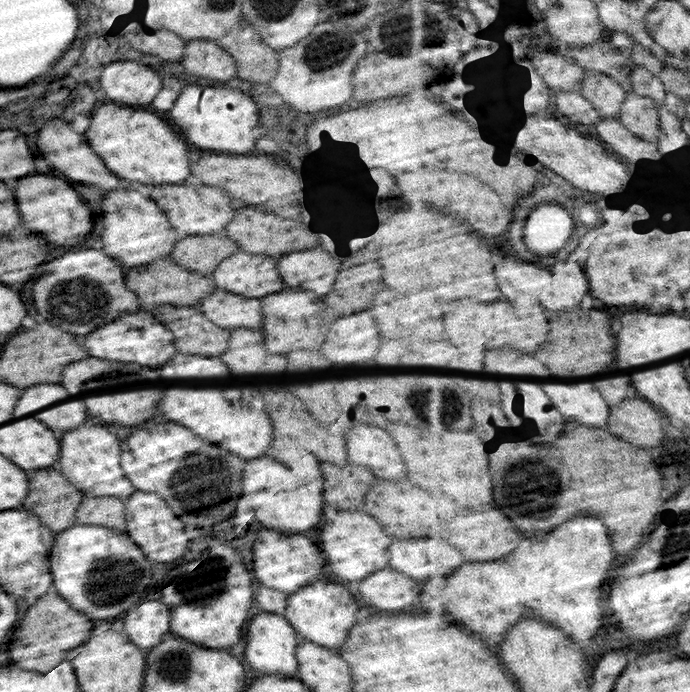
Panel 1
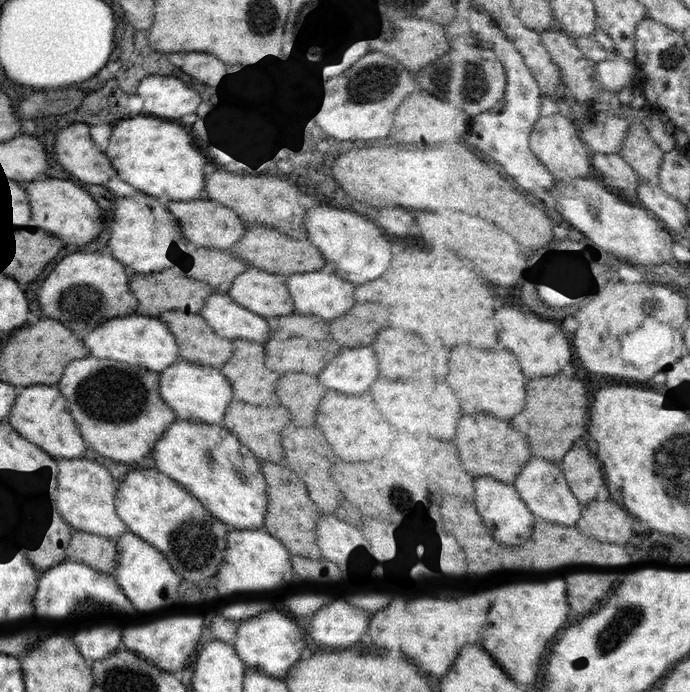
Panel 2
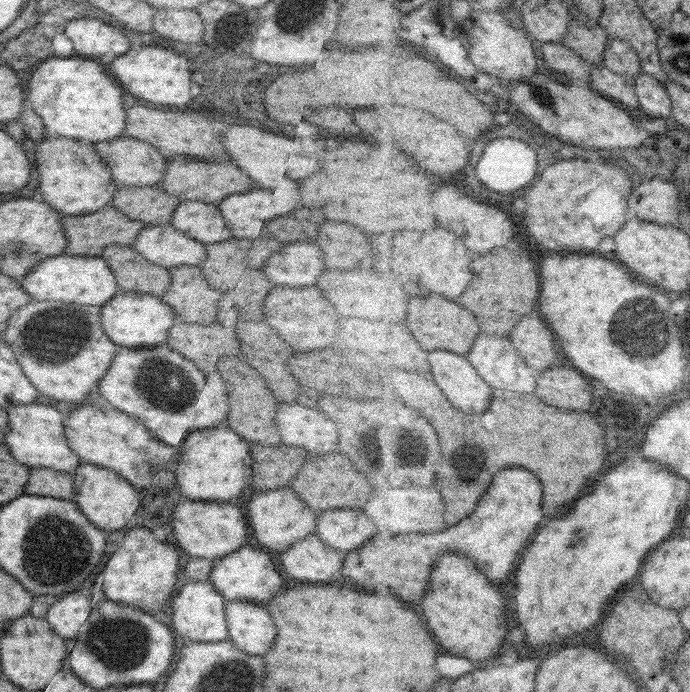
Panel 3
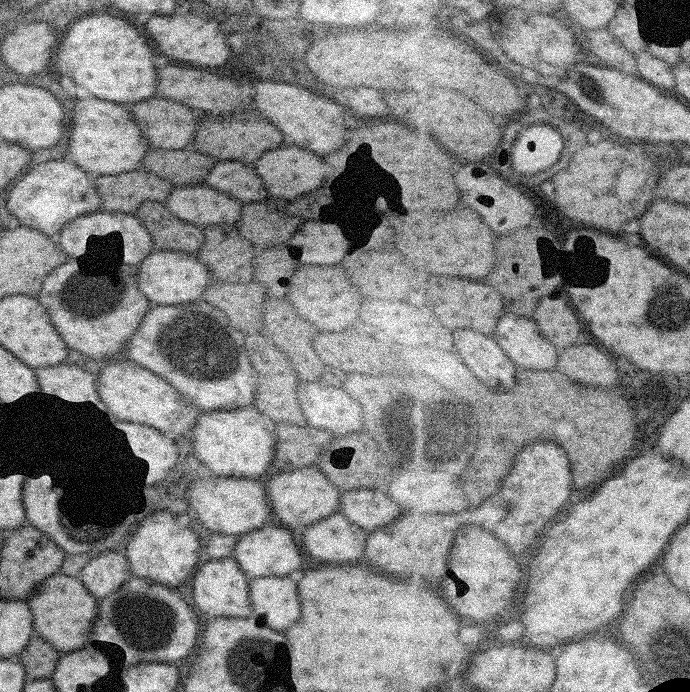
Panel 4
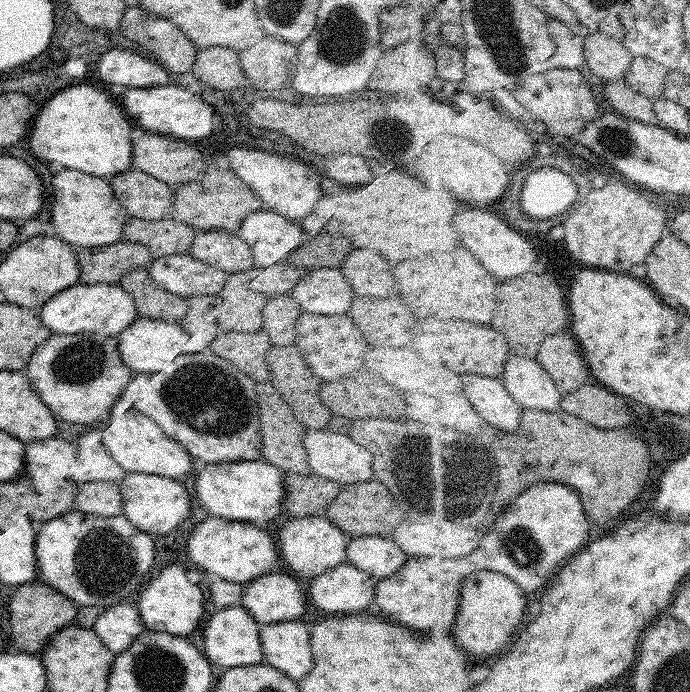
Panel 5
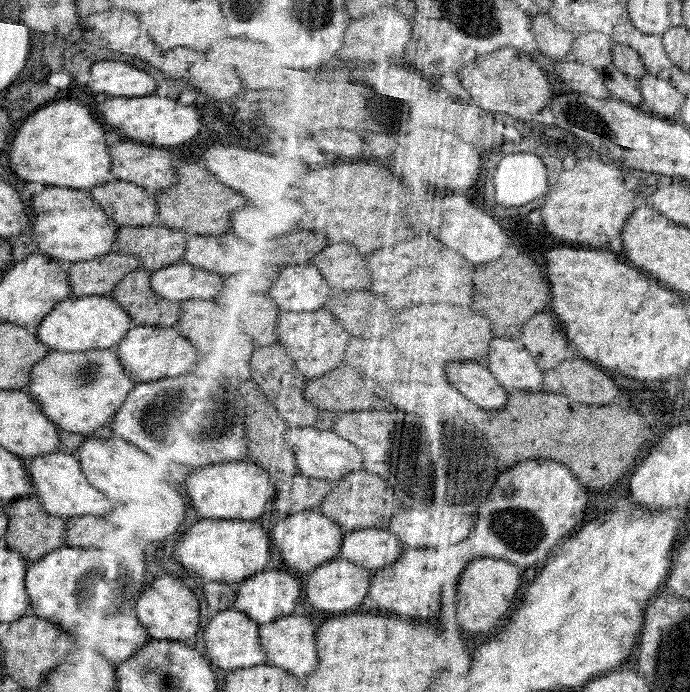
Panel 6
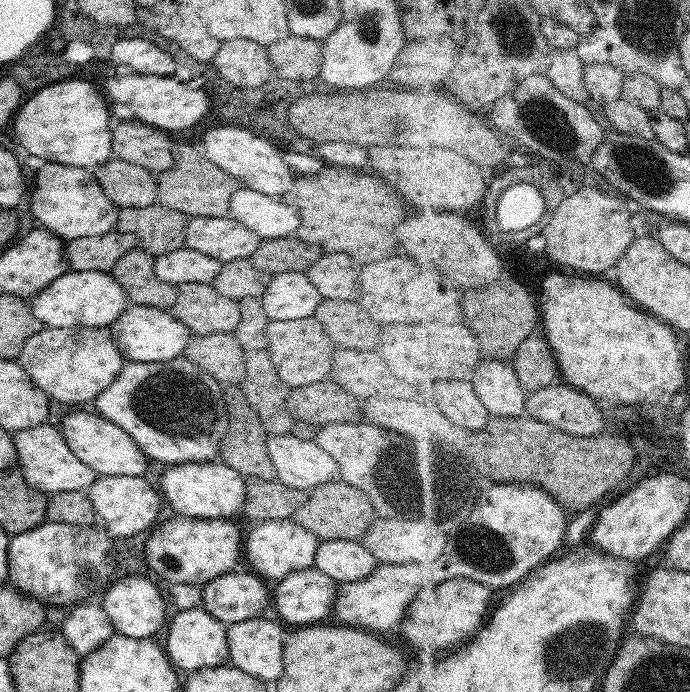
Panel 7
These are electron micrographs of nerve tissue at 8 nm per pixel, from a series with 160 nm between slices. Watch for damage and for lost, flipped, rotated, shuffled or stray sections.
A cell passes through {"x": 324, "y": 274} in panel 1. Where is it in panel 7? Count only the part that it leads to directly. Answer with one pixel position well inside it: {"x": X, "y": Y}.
{"x": 267, "y": 220}

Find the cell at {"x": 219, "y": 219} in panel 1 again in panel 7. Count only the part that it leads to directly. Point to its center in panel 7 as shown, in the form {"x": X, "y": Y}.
{"x": 126, "y": 185}

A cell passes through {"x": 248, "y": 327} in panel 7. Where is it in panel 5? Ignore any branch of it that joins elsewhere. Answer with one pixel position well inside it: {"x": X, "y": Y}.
{"x": 279, "y": 313}

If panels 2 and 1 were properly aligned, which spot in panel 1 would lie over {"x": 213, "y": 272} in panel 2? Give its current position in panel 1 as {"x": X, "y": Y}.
{"x": 195, "y": 258}

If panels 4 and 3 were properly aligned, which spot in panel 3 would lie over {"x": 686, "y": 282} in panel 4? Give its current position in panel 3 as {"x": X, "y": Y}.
{"x": 650, "y": 297}

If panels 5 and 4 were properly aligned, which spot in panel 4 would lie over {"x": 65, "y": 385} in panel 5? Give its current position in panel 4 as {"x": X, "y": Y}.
{"x": 70, "y": 310}

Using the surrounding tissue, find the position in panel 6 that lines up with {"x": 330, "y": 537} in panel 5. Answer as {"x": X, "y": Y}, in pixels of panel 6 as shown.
{"x": 335, "y": 535}

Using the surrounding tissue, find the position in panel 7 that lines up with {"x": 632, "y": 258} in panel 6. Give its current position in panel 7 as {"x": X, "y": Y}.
{"x": 634, "y": 292}

